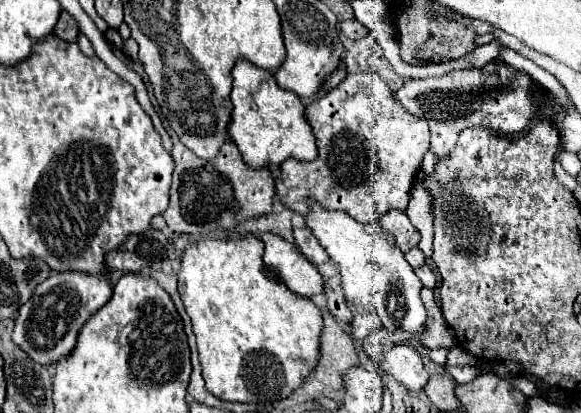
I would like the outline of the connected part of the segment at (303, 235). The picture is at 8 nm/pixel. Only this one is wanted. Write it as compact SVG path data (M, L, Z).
M307 227L295 229L293 235L295 235L295 245L297 245L297 249L299 249L313 265L319 267L319 265L323 265L323 263L329 261L327 251L319 245L319 241L311 235L311 231L309 231Z

